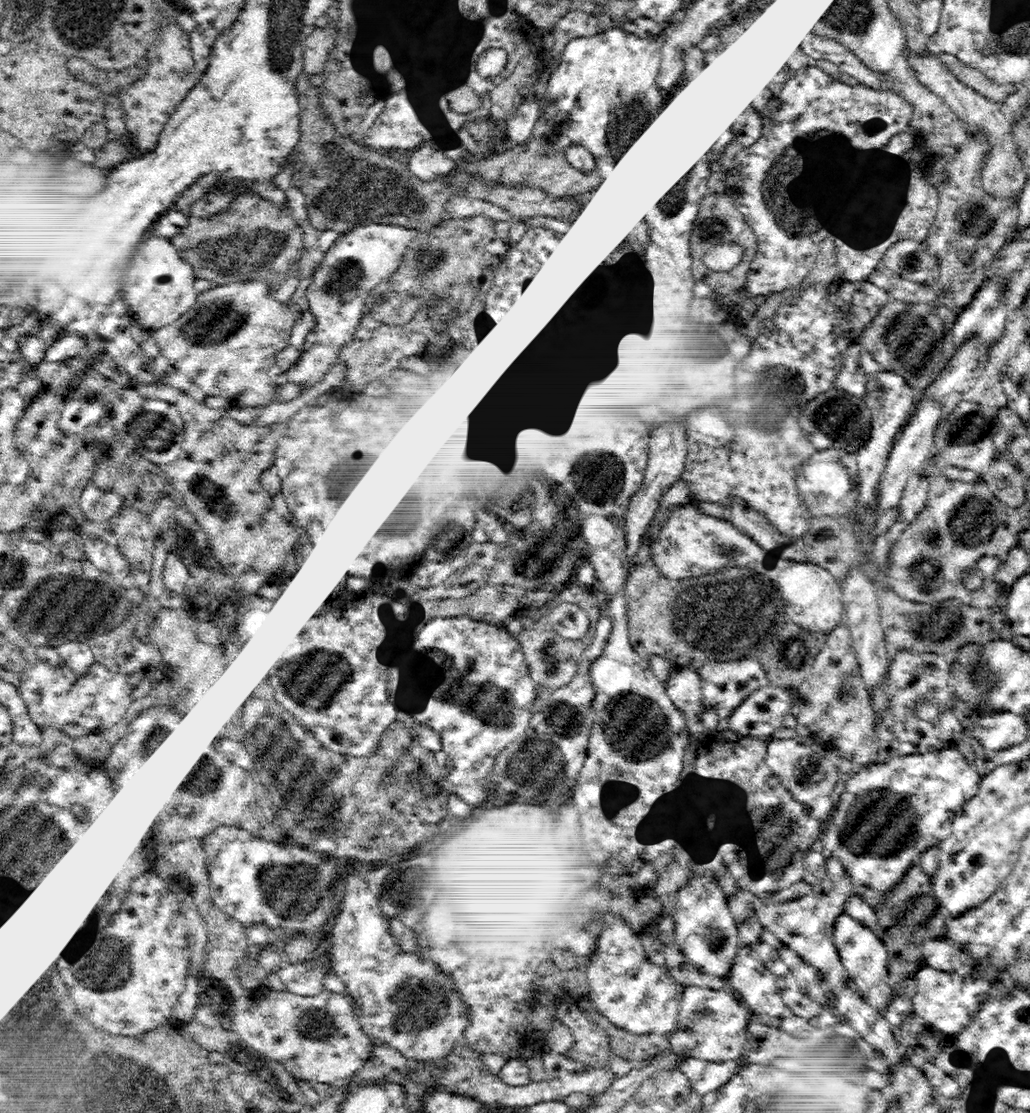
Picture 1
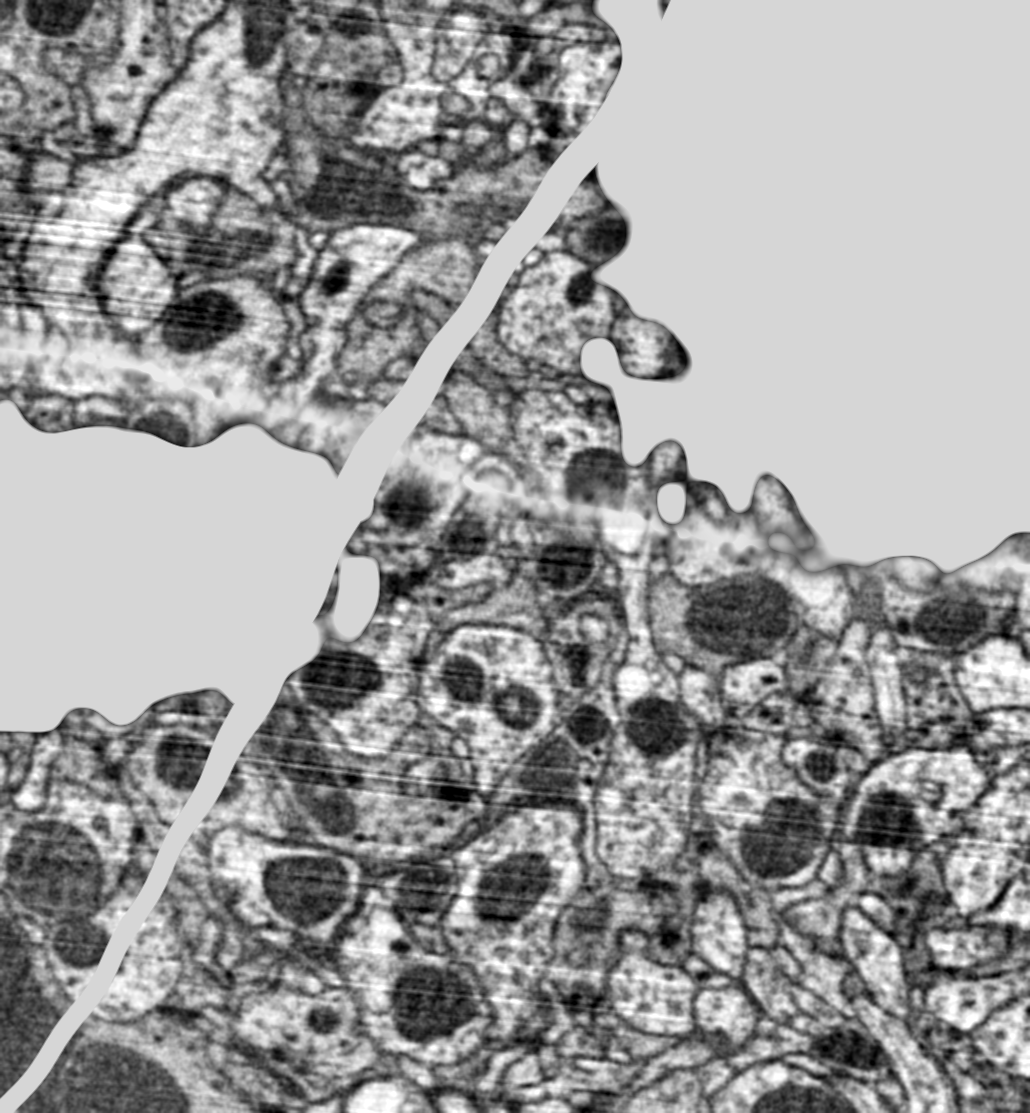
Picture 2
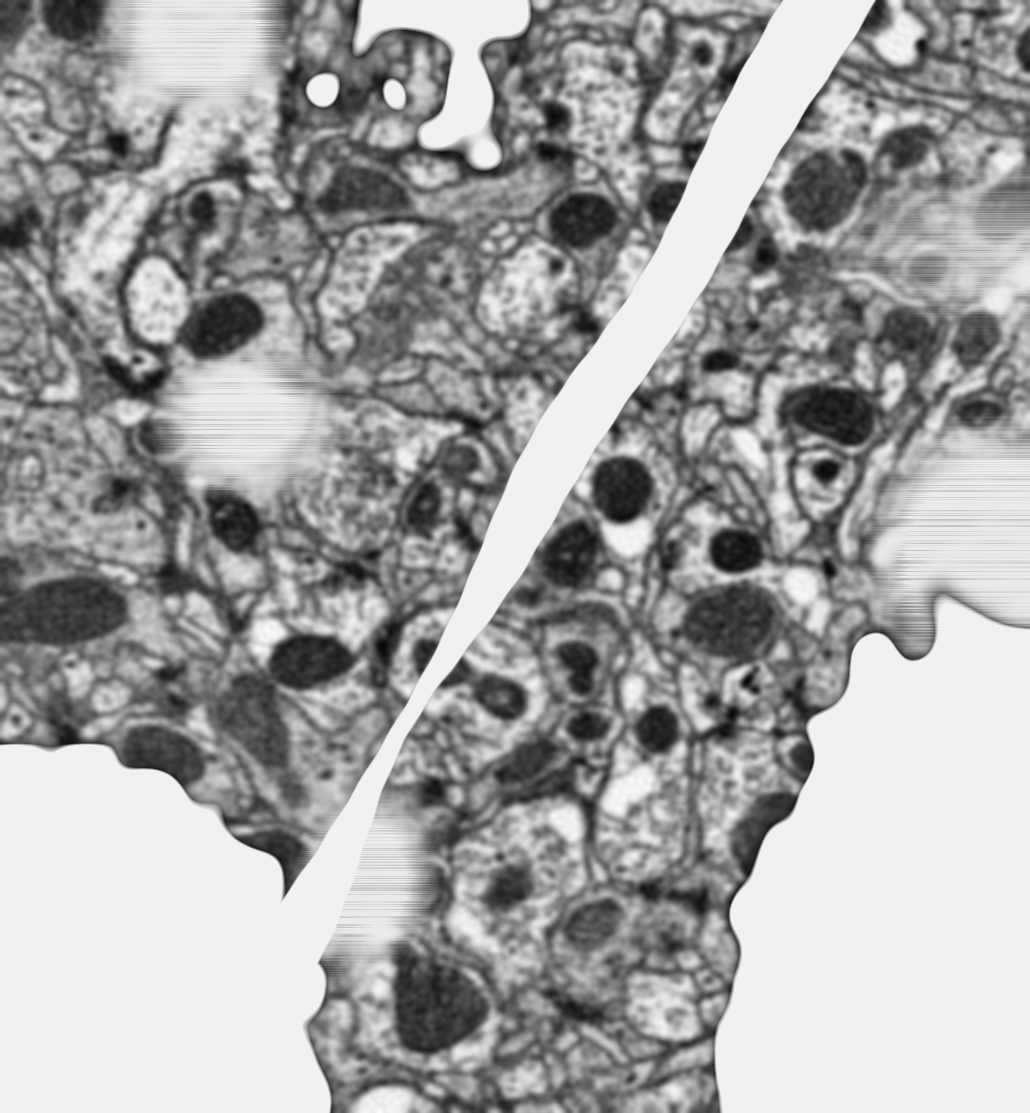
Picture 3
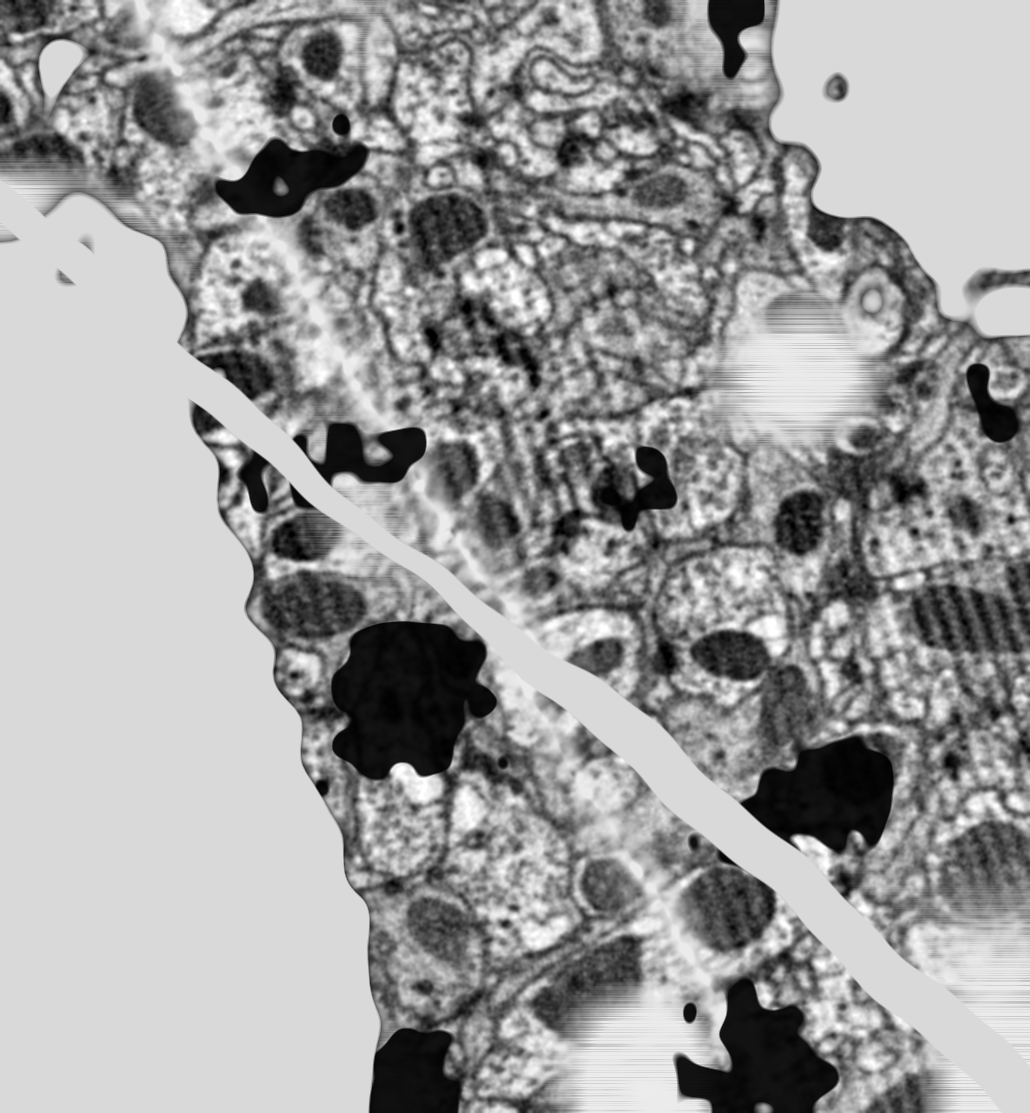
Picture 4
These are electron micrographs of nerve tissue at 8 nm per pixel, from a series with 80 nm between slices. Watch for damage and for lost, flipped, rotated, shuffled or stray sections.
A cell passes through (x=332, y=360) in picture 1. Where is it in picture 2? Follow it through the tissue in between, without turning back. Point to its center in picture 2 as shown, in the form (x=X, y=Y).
(x=357, y=257)

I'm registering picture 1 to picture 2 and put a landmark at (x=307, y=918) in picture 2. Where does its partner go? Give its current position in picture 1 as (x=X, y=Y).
(x=298, y=922)

